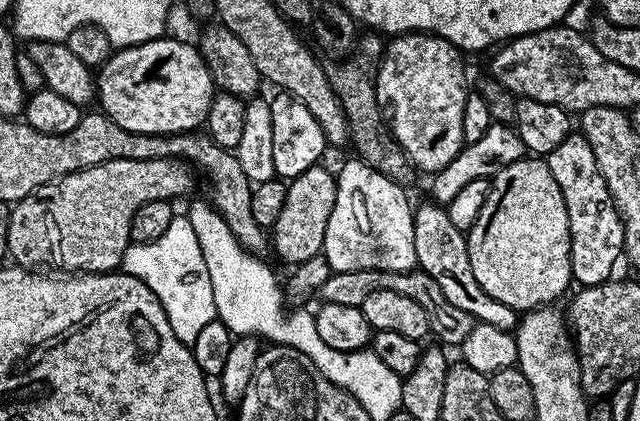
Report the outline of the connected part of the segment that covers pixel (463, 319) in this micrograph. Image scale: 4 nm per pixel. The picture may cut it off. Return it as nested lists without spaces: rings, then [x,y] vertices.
[[[418,267],[400,273],[397,271],[381,271],[380,269],[332,273],[329,279],[325,279],[325,283],[318,291],[318,296],[329,303],[361,307],[372,291],[398,291],[399,294],[413,299],[413,303],[417,303],[417,307],[421,307],[421,311],[425,311],[425,315],[429,315],[430,336],[436,337],[439,341],[444,341],[444,343],[439,342],[444,346],[462,346],[463,340],[469,335],[469,331],[473,331],[473,327],[477,323],[475,317],[469,315],[469,311],[461,311],[461,307],[453,307],[453,303],[449,303],[449,299],[445,299],[441,287],[437,287],[433,275],[424,273]]]

